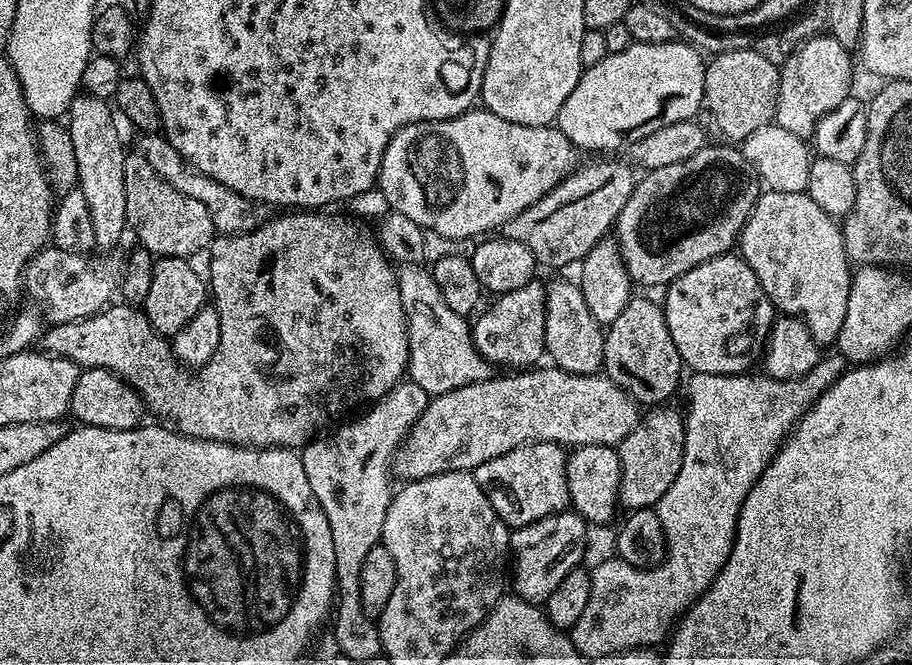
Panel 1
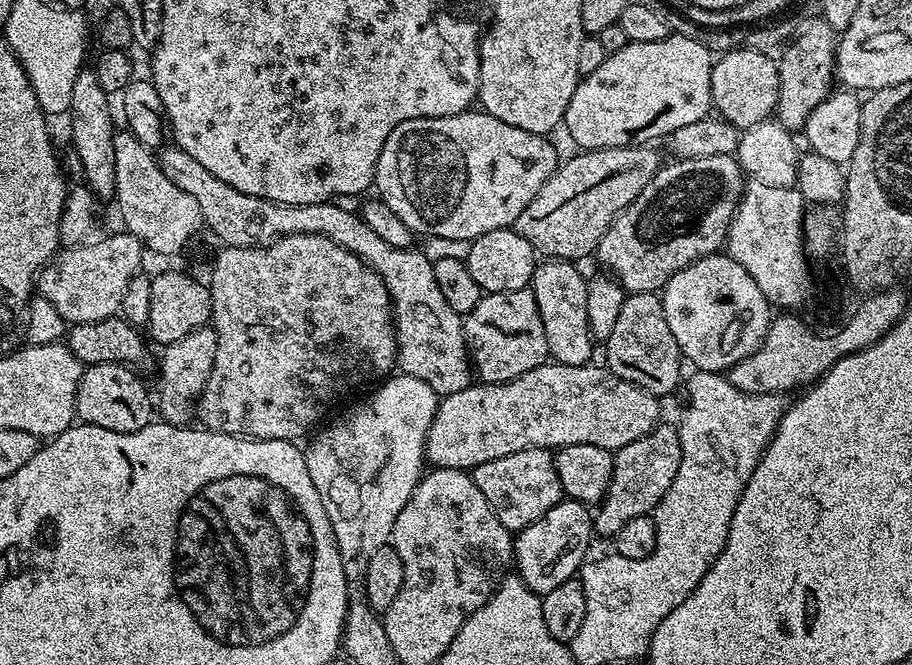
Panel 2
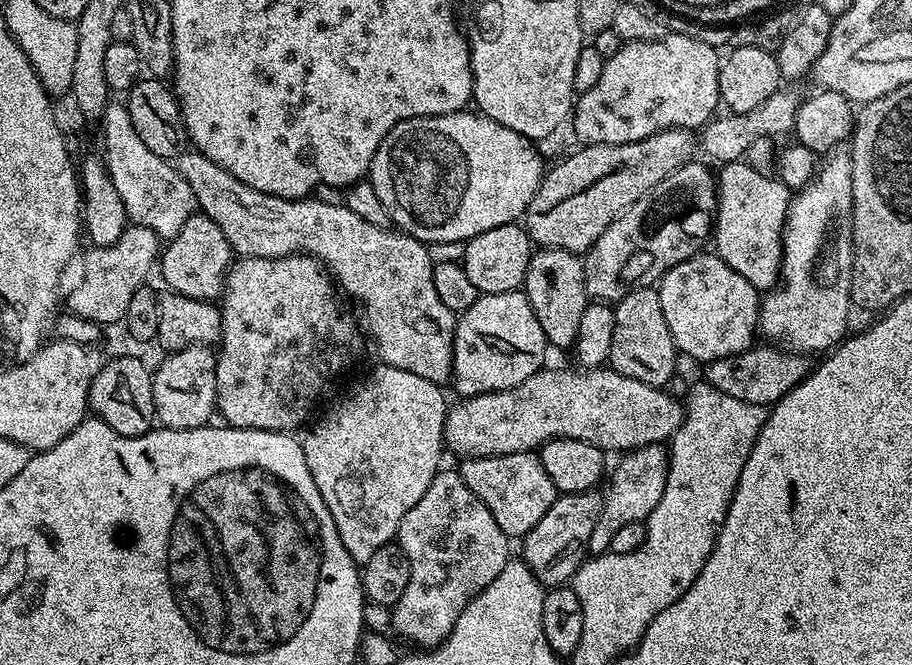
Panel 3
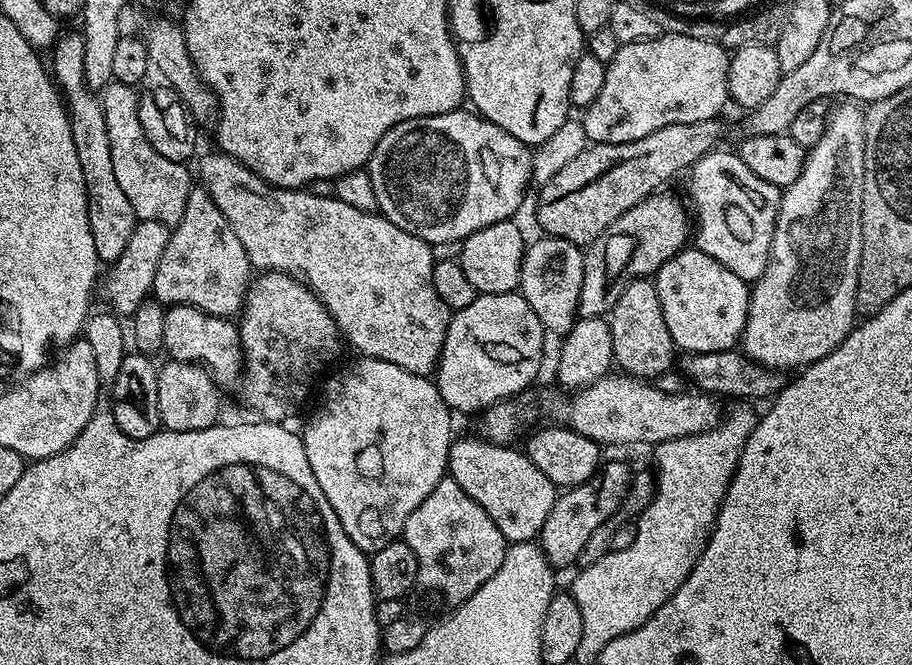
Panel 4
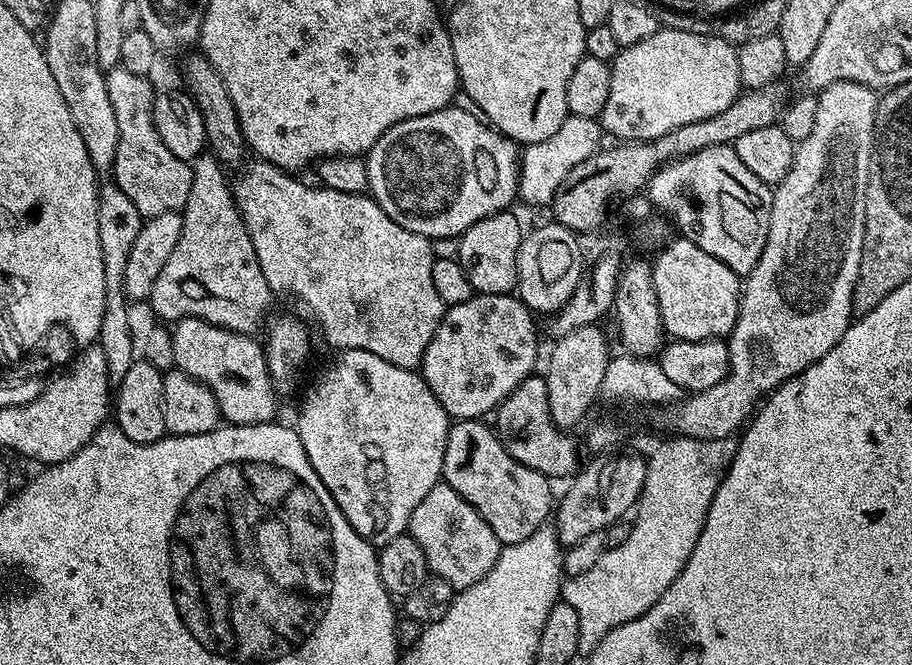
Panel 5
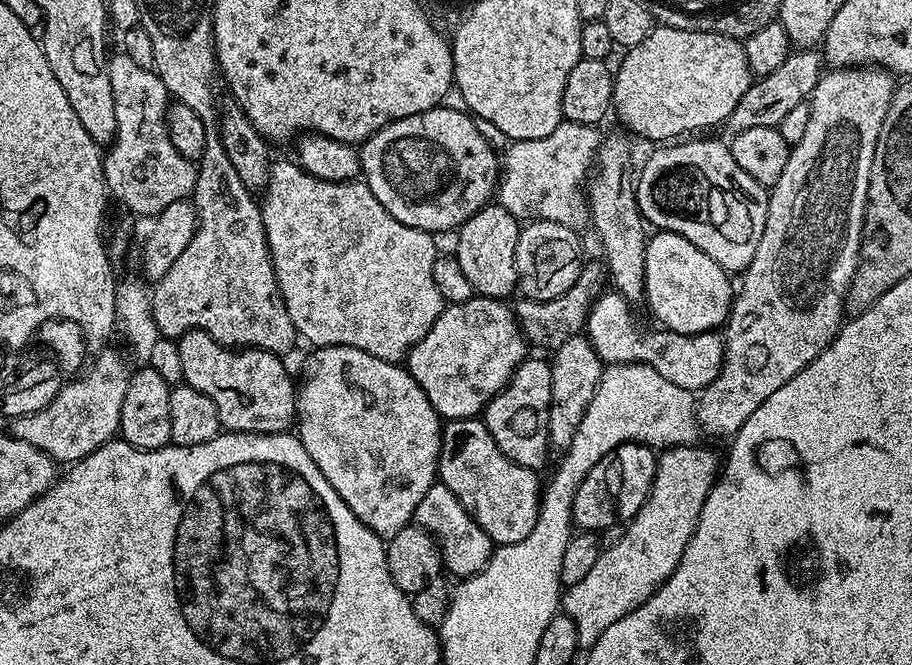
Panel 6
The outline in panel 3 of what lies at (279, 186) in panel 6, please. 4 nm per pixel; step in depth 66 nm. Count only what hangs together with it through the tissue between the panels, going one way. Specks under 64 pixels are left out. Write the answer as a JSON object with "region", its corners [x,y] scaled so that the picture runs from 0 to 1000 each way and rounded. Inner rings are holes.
{"region":[[[218,226],[198,229],[192,236],[191,245],[195,262],[200,262],[204,274],[208,274],[215,313],[239,334],[239,340],[243,340],[243,352],[248,352],[252,370],[263,385],[297,391],[321,382],[345,385],[374,435],[377,432],[388,450],[395,451],[394,480],[401,495],[402,510],[412,516],[412,529],[420,546],[436,556],[450,556],[450,562],[458,562],[458,568],[467,568],[467,574],[484,580],[495,573],[496,504],[500,501],[501,477],[476,436],[476,385],[469,380],[473,379],[470,368],[464,361],[456,361],[446,349],[431,346],[429,341],[410,340],[410,334],[393,328],[388,316],[378,313],[373,304],[363,307],[360,301],[346,301],[348,298],[311,301],[307,295],[279,286],[279,280],[272,280],[270,274],[257,268],[257,262],[239,250],[239,244],[230,244],[230,238],[226,238],[226,232]]]}

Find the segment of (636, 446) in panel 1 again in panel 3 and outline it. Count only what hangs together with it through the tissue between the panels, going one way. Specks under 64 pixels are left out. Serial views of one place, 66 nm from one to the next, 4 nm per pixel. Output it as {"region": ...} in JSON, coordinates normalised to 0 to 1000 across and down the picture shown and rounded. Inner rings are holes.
{"region":[[[709,668],[695,674],[692,680],[679,687],[675,705],[671,710],[671,728],[675,735],[668,746],[661,747],[656,785],[651,785],[651,797],[647,797],[647,815],[644,829],[649,833],[661,833],[667,829],[674,800],[690,785],[709,783],[711,774],[721,761],[721,749],[726,749],[726,737],[730,737],[732,717],[732,674],[728,668]]]}

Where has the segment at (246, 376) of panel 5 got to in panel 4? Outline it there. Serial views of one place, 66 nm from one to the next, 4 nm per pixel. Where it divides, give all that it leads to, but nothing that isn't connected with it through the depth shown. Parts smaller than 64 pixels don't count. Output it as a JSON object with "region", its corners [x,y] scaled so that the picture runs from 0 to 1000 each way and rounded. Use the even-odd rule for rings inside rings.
{"region":[[[190,457],[181,468],[182,492],[178,505],[180,508],[179,528],[191,541],[208,544],[209,547],[223,547],[232,561],[232,570],[242,585],[249,586],[264,576],[268,558],[268,522],[263,519],[263,495],[253,480],[226,472],[207,457]]]}

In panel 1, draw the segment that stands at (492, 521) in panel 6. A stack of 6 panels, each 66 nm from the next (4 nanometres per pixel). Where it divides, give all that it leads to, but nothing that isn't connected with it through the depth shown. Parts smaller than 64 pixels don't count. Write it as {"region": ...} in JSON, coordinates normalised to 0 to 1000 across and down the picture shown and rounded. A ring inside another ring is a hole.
{"region":[[[590,665],[573,668],[559,677],[559,683],[550,683],[550,689],[529,695],[529,701],[520,705],[520,714],[524,731],[529,731],[529,743],[537,749],[537,761],[542,761],[546,779],[565,797],[624,762],[622,701],[620,669]]]}

